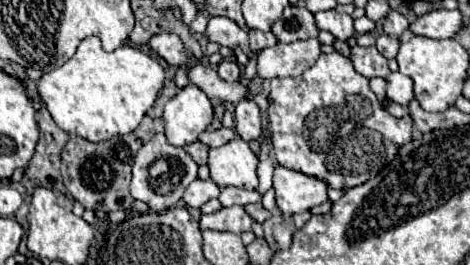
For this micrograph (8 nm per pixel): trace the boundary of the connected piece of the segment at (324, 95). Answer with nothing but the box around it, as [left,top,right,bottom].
[267,52,413,188]

